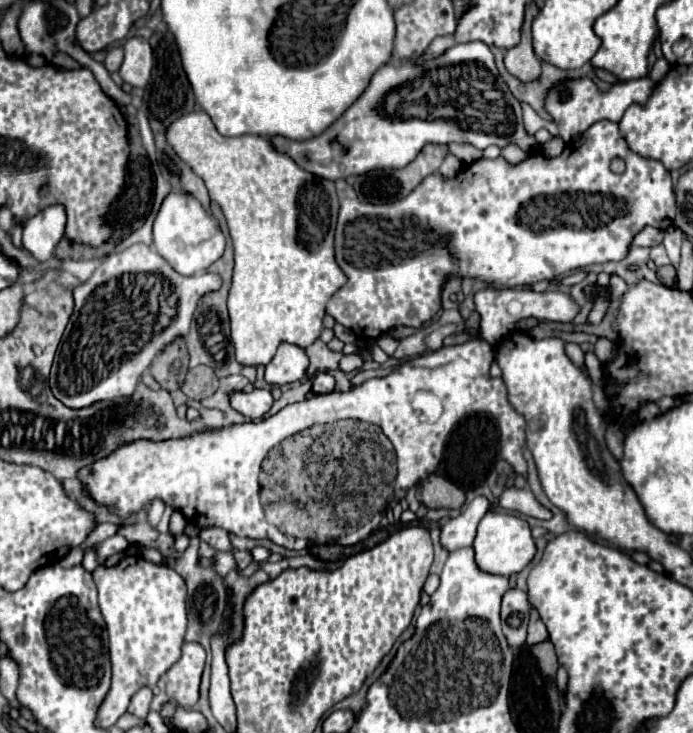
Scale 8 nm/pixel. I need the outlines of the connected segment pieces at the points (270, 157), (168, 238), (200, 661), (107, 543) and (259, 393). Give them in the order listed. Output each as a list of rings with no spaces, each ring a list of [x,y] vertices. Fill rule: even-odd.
[[[196,110],[196,112],[190,112],[190,114],[182,114],[180,118],[176,118],[168,130],[166,130],[166,142],[174,148],[174,152],[182,158],[182,162],[186,162],[194,174],[198,174],[208,192],[210,192],[210,198],[222,208],[222,214],[226,218],[226,224],[228,224],[228,230],[230,230],[230,238],[232,238],[232,244],[234,244],[234,260],[236,260],[236,266],[234,266],[234,278],[232,278],[232,288],[230,288],[230,296],[228,296],[228,312],[230,312],[230,324],[232,324],[232,342],[236,346],[236,360],[244,366],[260,366],[260,364],[268,364],[278,348],[280,342],[290,342],[290,344],[296,344],[300,348],[308,348],[318,336],[320,336],[320,330],[322,330],[322,318],[324,318],[324,308],[326,308],[326,302],[330,300],[330,296],[342,288],[346,284],[346,276],[344,272],[340,270],[340,266],[336,264],[334,260],[334,230],[336,230],[336,218],[338,218],[338,196],[336,196],[336,188],[334,188],[334,182],[332,180],[322,180],[306,170],[302,170],[288,154],[282,154],[278,152],[268,138],[264,136],[238,136],[238,138],[226,138],[222,136],[214,122],[210,120],[210,116],[204,112],[204,110]],[[302,212],[312,212],[312,248],[310,246],[300,246],[298,244],[298,236],[300,236],[300,214]]]
[[[172,192],[166,196],[156,222],[154,222],[154,248],[166,262],[182,276],[194,276],[210,268],[224,254],[224,234],[218,228],[218,222],[212,218],[208,210],[196,198],[188,194]]]
[[[190,642],[182,646],[182,658],[166,672],[166,694],[178,706],[188,708],[198,702],[200,678],[206,662],[206,652],[200,644]]]
[[[112,536],[112,538],[106,538],[106,540],[100,542],[100,544],[94,544],[92,548],[94,548],[96,556],[98,556],[98,562],[104,564],[106,558],[124,552],[124,550],[128,548],[128,540],[126,540],[126,538],[120,538],[120,536]]]
[[[252,390],[250,394],[244,392],[236,392],[232,394],[232,406],[244,414],[246,418],[262,418],[274,404],[274,398],[270,394],[270,390]]]

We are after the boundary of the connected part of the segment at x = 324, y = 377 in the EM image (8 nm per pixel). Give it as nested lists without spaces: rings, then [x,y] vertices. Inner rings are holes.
[[[328,372],[316,374],[314,382],[312,382],[312,392],[314,394],[328,394],[334,390],[334,376],[330,376]]]

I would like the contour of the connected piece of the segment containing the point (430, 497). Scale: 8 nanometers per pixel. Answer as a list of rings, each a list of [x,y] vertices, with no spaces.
[[[430,474],[420,484],[420,502],[426,504],[428,508],[454,510],[454,508],[462,508],[464,500],[466,500],[464,490],[438,474]]]

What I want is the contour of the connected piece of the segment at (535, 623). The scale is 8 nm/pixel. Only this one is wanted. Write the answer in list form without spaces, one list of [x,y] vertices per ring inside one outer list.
[[[532,608],[530,610],[530,626],[528,626],[528,640],[526,640],[526,644],[532,646],[532,644],[544,642],[544,640],[548,640],[548,630],[546,630],[544,622],[540,620],[538,612]]]

